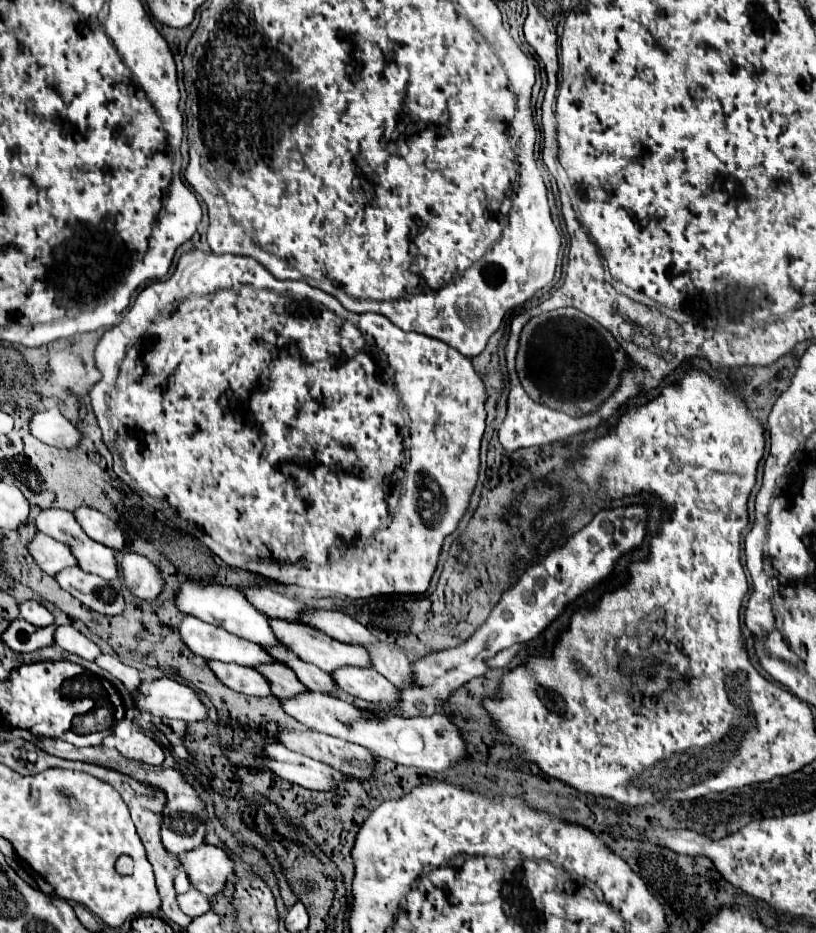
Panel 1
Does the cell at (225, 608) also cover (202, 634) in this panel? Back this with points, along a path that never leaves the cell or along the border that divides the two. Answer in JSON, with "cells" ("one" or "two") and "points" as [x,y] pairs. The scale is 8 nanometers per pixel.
{"cells":"two","points":[[183,616],[196,617],[198,620],[205,621],[206,624],[216,625],[218,628],[225,629],[226,632],[242,637],[242,640],[250,641]]}

